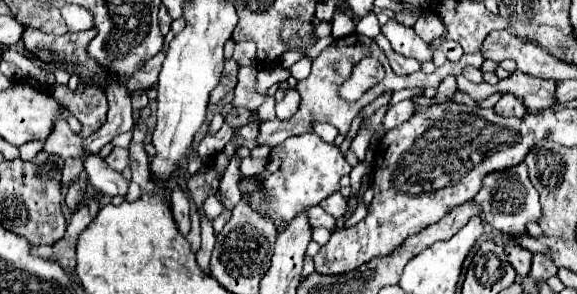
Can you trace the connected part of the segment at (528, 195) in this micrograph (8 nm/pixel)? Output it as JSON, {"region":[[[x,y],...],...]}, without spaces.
{"region":[[[519,163],[519,165],[509,167],[509,169],[493,171],[487,177],[483,177],[483,187],[475,195],[473,201],[481,205],[483,219],[505,237],[525,233],[525,225],[529,221],[537,221],[541,215],[541,203],[539,203],[537,191],[533,189],[533,185],[529,181],[525,163]]]}

